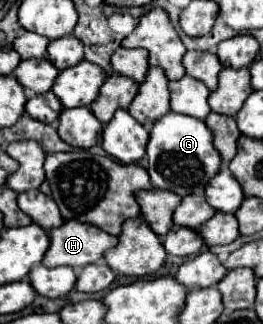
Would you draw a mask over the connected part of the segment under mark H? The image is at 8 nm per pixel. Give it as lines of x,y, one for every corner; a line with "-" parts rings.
75,220
63,222
63,226
49,230
51,248
43,258
47,268
71,266
83,268
103,258
103,252
117,244
117,236
99,230
93,224
83,224

